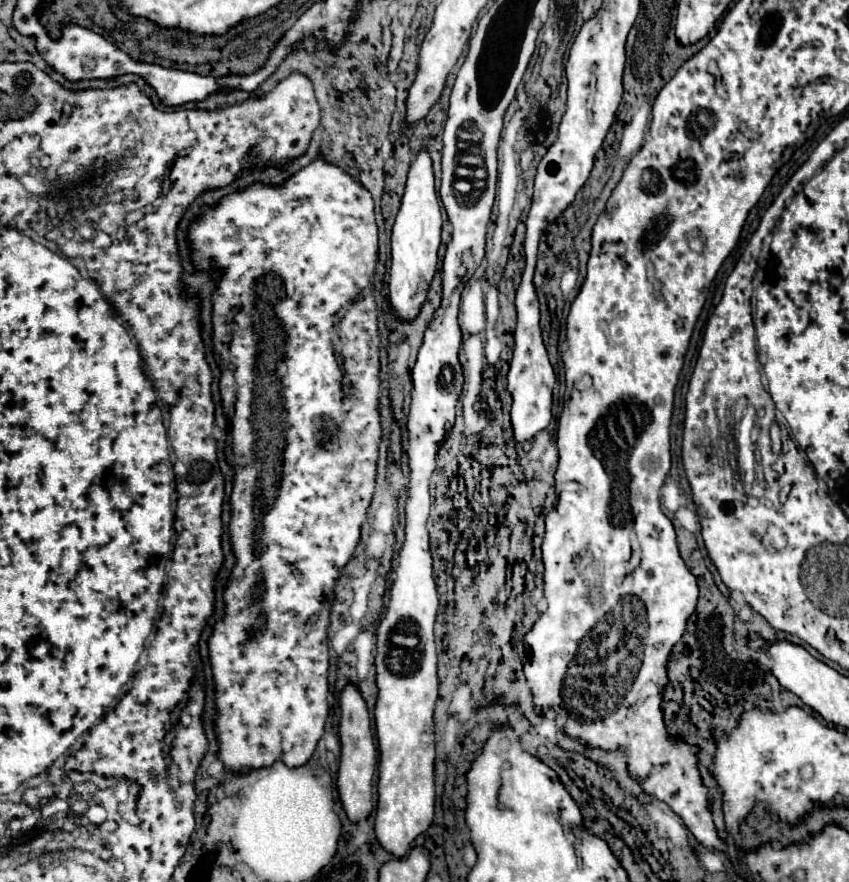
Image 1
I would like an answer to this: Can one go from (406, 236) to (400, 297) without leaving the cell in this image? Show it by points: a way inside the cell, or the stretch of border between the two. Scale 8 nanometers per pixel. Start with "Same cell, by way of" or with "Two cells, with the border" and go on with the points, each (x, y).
Same cell, by way of (413, 289)

